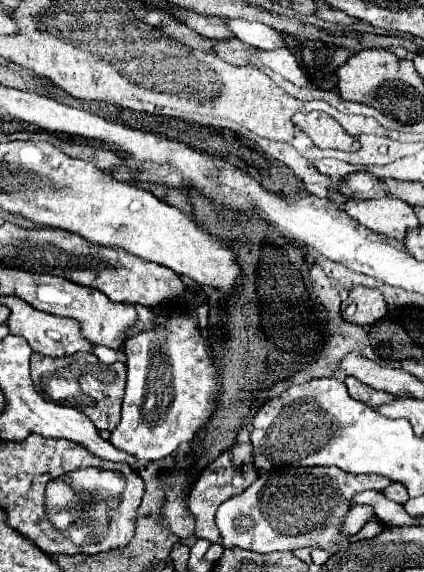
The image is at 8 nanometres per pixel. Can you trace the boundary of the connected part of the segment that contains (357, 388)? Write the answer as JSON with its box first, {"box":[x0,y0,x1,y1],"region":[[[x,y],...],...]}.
{"box":[344,378,396,408],"region":[[[346,378],[344,382],[346,382],[346,388],[348,388],[348,392],[350,392],[350,396],[352,396],[354,400],[360,400],[360,402],[372,406],[372,408],[378,408],[378,406],[382,406],[382,404],[388,404],[388,402],[396,400],[396,396],[378,392],[378,390],[370,388],[368,384],[360,382],[358,378]]]}

